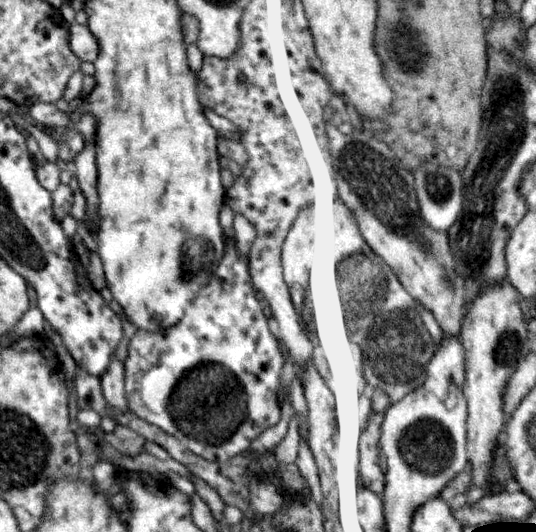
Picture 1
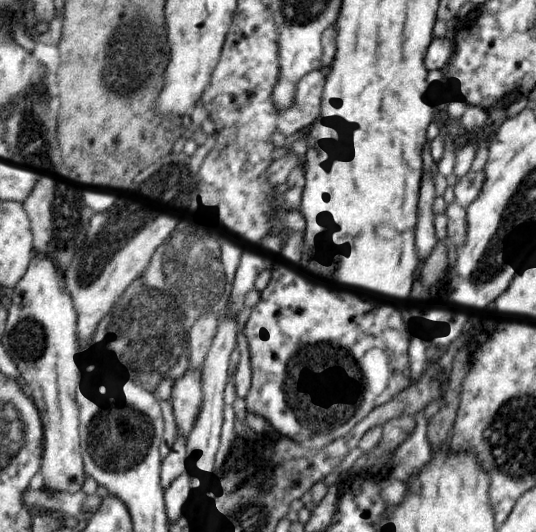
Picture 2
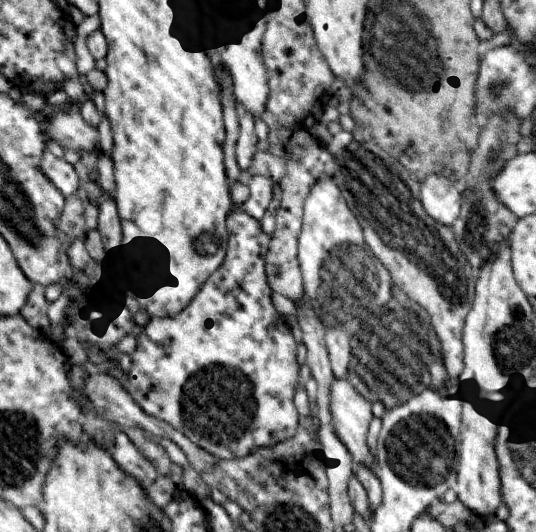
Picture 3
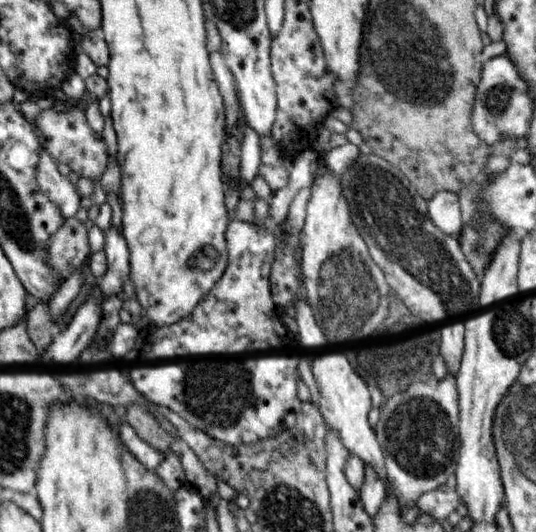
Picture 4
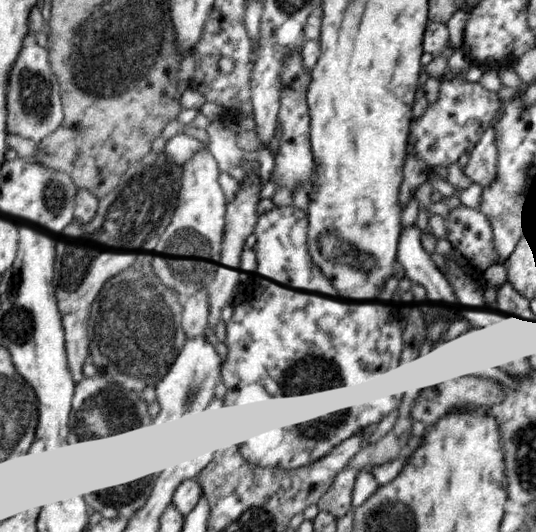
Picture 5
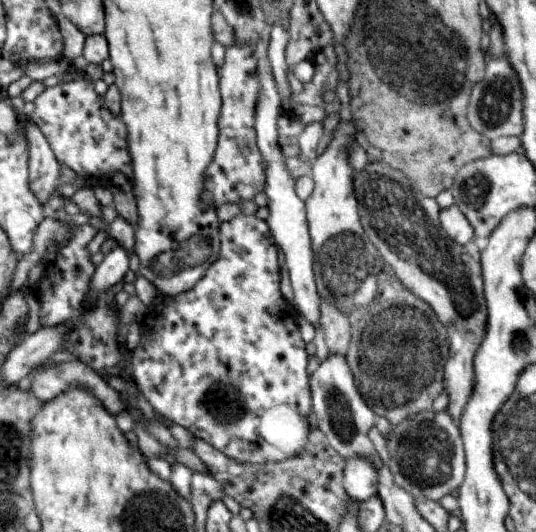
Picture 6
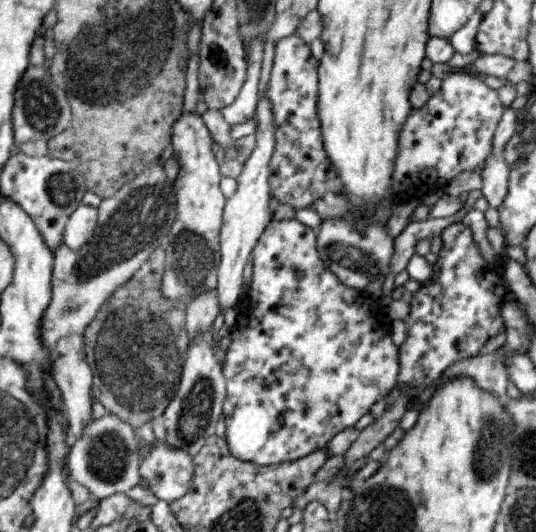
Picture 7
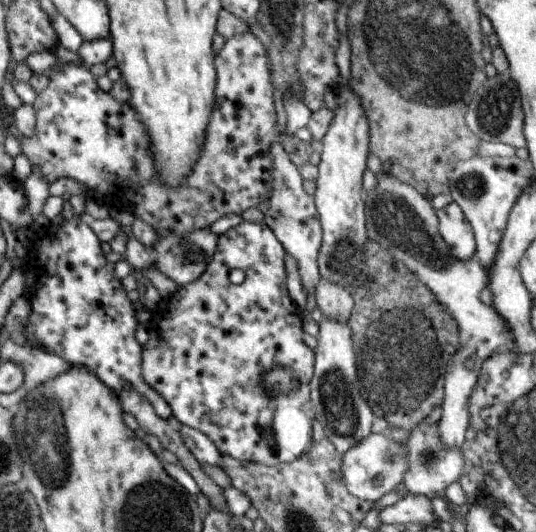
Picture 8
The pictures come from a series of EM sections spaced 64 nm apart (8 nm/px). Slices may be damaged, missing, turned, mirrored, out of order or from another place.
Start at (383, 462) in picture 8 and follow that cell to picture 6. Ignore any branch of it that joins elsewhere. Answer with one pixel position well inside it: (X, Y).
(360, 481)

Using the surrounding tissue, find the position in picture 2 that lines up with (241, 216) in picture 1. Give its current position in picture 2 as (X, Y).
(282, 229)

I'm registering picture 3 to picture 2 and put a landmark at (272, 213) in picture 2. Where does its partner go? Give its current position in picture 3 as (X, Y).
(259, 199)

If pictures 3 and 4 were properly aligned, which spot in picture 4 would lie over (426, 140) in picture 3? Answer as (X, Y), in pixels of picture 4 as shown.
(427, 149)

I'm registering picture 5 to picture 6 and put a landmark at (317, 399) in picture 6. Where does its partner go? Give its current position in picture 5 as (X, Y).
(213, 374)

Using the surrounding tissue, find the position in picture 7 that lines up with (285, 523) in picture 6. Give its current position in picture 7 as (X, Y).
(250, 523)

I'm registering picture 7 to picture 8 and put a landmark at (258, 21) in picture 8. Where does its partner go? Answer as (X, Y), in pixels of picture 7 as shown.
(277, 21)

